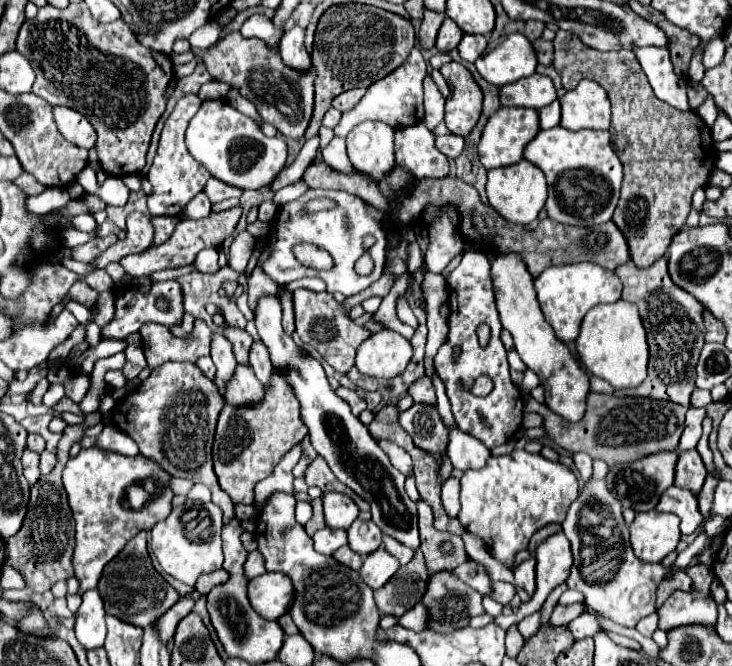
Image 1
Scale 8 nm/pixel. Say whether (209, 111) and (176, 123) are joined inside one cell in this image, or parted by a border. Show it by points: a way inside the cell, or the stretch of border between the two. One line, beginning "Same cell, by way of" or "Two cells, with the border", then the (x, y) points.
Two cells, with the border (202, 100), (197, 114), (189, 121), (184, 140), (190, 156), (203, 165), (212, 176)

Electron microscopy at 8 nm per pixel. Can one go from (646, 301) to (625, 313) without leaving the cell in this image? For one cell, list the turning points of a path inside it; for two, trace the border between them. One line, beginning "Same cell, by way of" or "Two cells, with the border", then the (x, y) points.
Two cells, with the border (614, 390), (638, 387), (647, 378), (648, 373), (649, 348), (641, 316), (635, 304), (621, 299)

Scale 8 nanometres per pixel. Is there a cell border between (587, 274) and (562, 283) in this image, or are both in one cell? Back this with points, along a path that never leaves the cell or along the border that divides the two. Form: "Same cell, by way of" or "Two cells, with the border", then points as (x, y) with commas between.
Same cell, by way of (575, 280)

